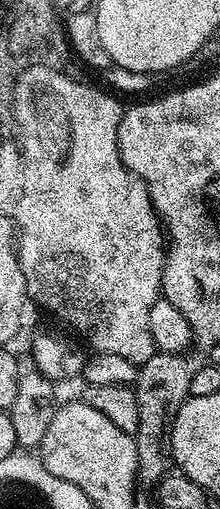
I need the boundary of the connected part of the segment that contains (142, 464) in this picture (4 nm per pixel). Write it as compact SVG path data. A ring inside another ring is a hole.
M179 352L153 353L147 362L139 365L135 391L139 402L139 430L135 434L137 442L137 470L142 485L156 485L158 480L168 476L173 463L173 447L169 435L173 433L173 423L179 410L189 399L191 390L191 374L199 366L199 360L193 354Z

